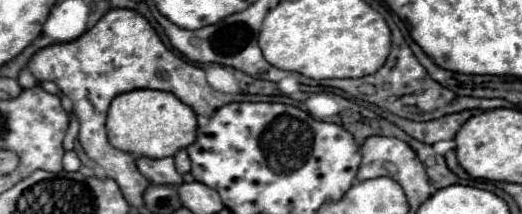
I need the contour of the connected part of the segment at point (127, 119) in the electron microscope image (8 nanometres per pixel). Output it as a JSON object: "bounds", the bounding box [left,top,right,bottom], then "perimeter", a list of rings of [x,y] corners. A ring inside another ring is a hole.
{"bounds":[106,89,198,159],"perimeter":[[[134,89],[118,95],[112,101],[106,119],[106,131],[112,147],[126,151],[134,157],[162,159],[176,155],[176,151],[186,149],[196,141],[198,121],[196,113],[176,95],[152,89]]]}

